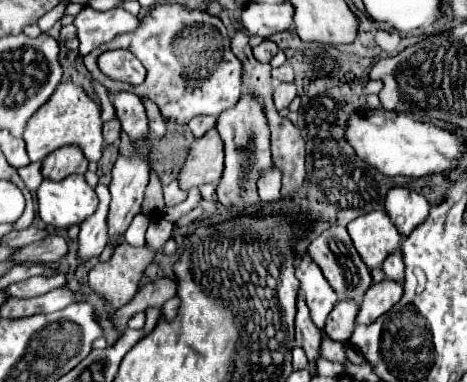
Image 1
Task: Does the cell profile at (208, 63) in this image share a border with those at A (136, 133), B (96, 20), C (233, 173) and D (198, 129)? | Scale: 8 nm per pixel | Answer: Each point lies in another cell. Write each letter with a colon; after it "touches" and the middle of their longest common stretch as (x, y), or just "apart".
A: touches (129, 92)
B: touches (112, 38)
C: touches (232, 106)
D: touches (201, 114)

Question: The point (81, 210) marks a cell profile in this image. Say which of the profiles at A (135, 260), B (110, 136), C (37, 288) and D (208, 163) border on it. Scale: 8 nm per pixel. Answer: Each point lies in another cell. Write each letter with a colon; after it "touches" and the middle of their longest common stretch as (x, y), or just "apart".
A: apart
B: apart
C: apart
D: apart

